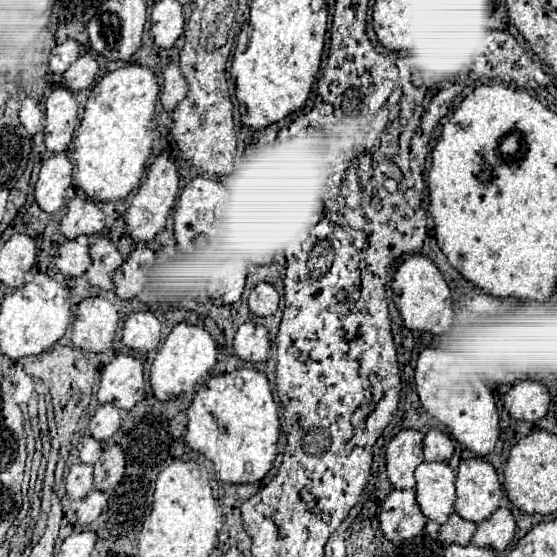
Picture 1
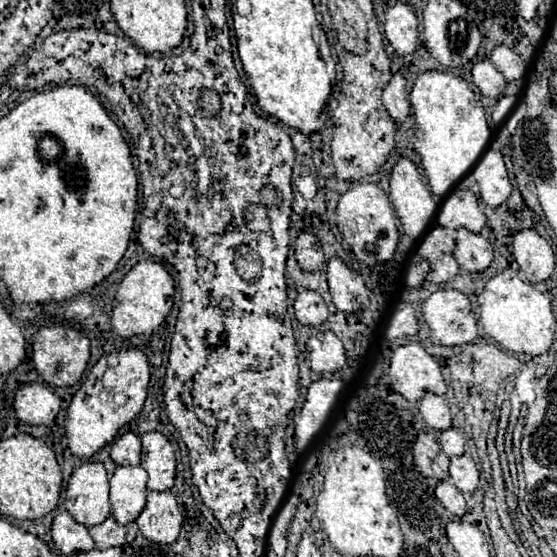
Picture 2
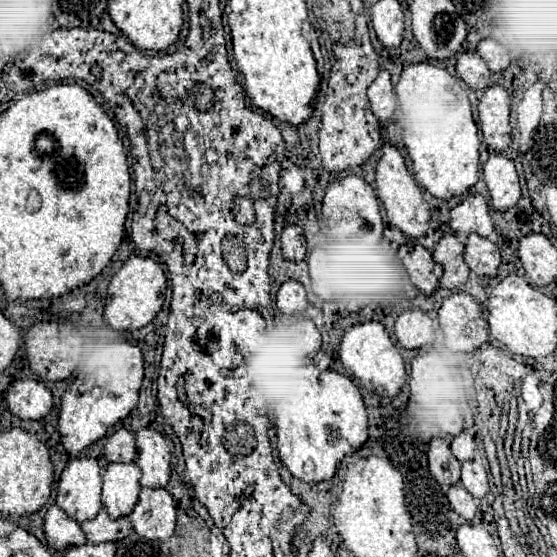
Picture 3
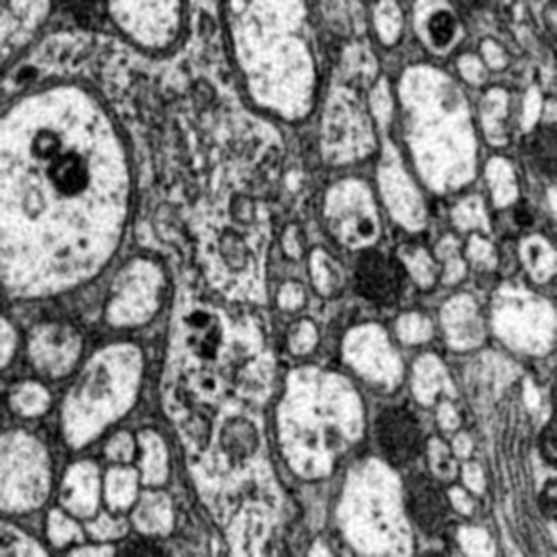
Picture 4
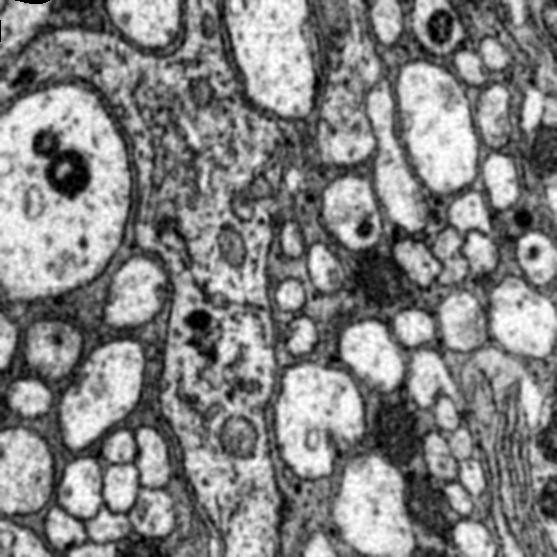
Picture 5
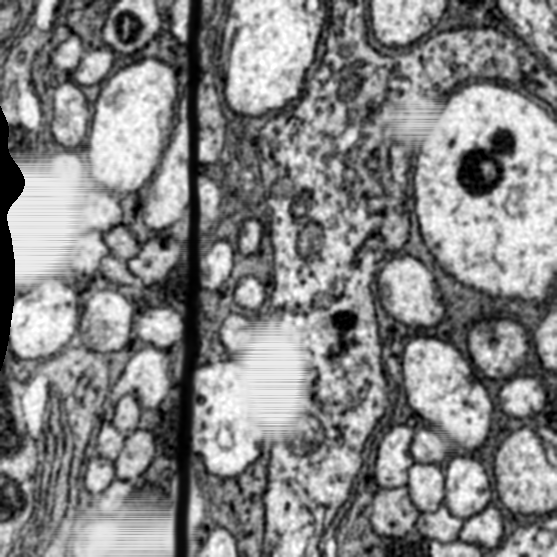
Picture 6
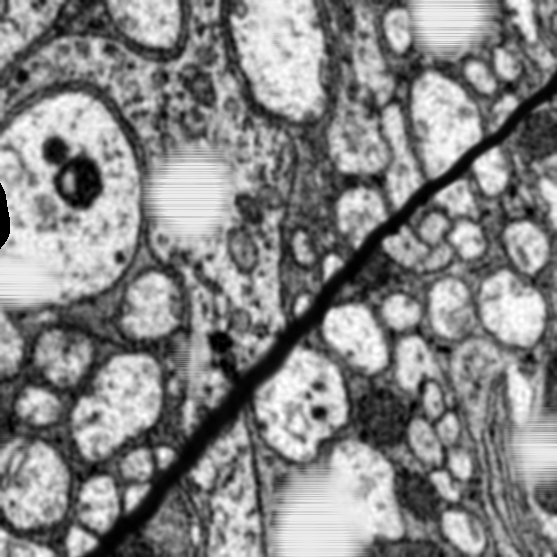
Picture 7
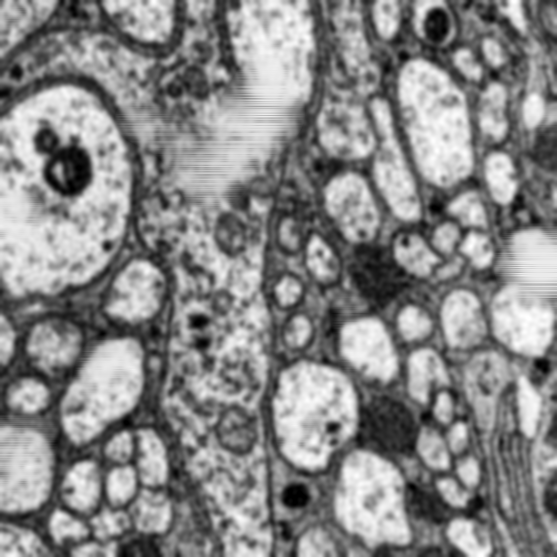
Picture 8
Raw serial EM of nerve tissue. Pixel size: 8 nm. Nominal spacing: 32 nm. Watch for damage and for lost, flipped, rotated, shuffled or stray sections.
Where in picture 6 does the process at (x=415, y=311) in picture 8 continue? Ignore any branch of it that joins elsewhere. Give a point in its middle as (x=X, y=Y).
(x=161, y=326)

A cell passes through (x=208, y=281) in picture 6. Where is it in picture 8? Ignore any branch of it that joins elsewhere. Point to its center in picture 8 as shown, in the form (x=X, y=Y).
(x=324, y=265)

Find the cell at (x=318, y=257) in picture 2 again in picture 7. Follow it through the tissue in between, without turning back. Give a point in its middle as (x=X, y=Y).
(x=303, y=250)

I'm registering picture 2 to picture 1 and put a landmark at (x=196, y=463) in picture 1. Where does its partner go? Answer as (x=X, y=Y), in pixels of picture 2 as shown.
(x=338, y=451)

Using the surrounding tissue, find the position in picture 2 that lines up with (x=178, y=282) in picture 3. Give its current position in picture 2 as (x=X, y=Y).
(x=188, y=287)

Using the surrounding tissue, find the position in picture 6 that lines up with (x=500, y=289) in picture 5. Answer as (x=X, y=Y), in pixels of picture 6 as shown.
(x=65, y=289)

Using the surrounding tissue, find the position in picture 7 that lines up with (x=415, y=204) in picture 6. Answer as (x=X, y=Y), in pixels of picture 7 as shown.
(x=141, y=216)

